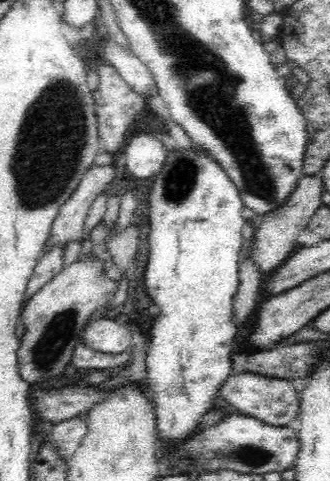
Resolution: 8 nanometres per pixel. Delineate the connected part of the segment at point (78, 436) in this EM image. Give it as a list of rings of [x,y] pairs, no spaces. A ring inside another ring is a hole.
[[[78,414],[74,418],[56,423],[47,436],[47,442],[55,444],[67,461],[84,440],[87,428],[87,415]]]

